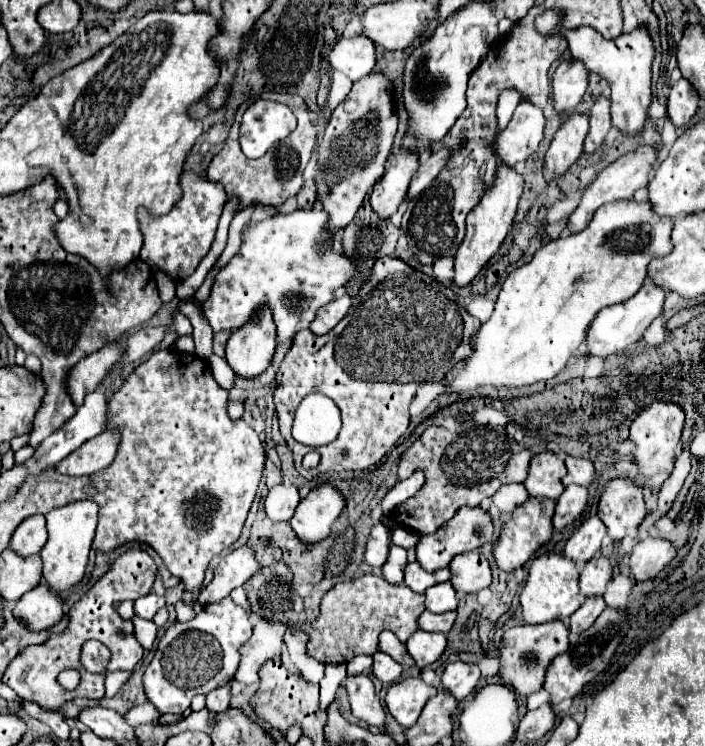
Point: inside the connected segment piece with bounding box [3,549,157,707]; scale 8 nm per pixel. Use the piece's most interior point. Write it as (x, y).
(32, 674)

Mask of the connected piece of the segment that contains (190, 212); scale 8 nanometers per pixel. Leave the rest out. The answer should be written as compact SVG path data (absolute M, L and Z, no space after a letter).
M191 171L183 173L181 177L181 199L173 205L173 209L165 215L153 215L149 211L139 211L139 229L143 233L143 247L141 247L141 261L151 267L163 269L171 279L183 281L187 279L199 265L199 261L209 253L211 243L215 239L217 223L221 217L223 203L227 199L221 185L207 181Z

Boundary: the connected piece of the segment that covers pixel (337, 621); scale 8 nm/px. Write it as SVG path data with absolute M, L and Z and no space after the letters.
M363 575L353 581L333 585L321 599L321 613L313 623L297 625L297 631L307 633L307 655L323 665L349 663L357 655L373 655L377 651L377 637L389 629L405 643L417 631L417 617L425 611L425 597L413 593L409 587L389 585L383 577Z

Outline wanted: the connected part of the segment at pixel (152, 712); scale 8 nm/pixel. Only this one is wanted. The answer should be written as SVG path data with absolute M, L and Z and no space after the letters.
M145 701L145 703L133 707L129 713L123 715L123 719L125 719L129 725L133 725L133 727L139 725L139 723L157 723L159 717L161 717L161 713L159 713L157 707L155 707L153 703L149 703L149 701Z

